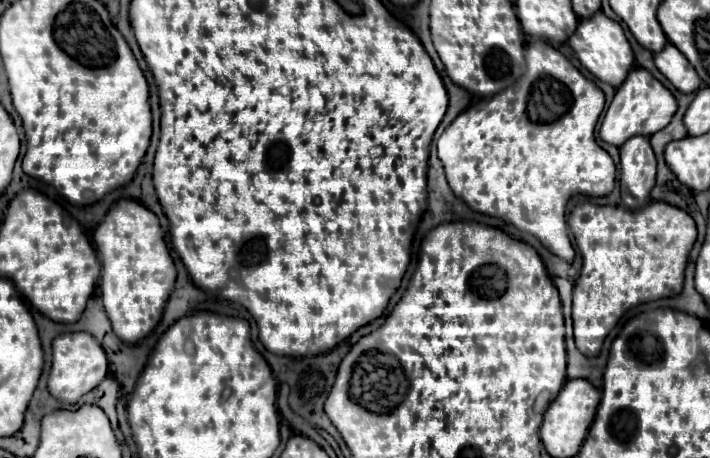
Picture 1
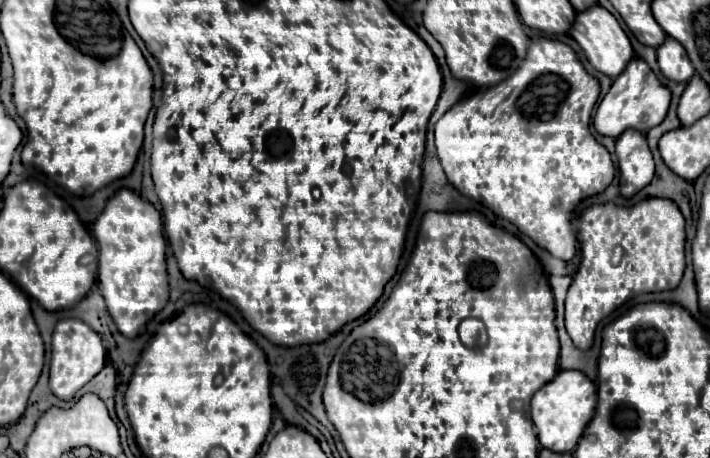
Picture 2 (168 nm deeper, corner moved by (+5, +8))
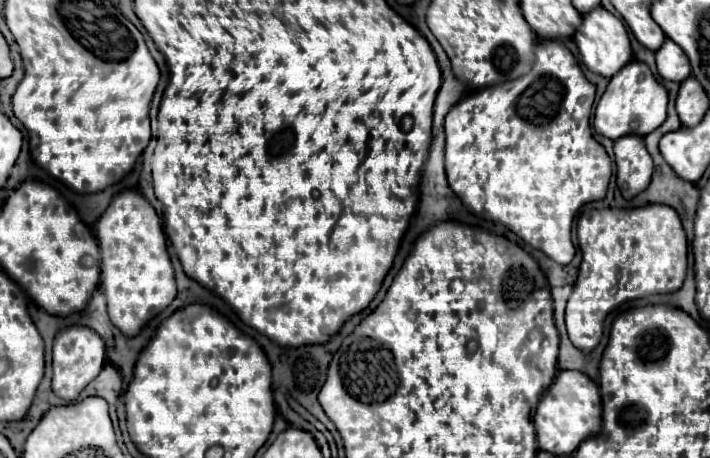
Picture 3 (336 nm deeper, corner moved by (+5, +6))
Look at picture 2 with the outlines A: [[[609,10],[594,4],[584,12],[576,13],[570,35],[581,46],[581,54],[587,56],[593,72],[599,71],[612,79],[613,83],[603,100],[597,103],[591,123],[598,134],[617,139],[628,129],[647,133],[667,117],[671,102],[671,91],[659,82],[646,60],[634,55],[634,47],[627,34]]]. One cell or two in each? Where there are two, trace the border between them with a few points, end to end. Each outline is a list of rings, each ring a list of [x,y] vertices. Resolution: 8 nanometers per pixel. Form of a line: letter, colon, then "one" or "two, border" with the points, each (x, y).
A: two, border (635, 56), (624, 68), (612, 79)

